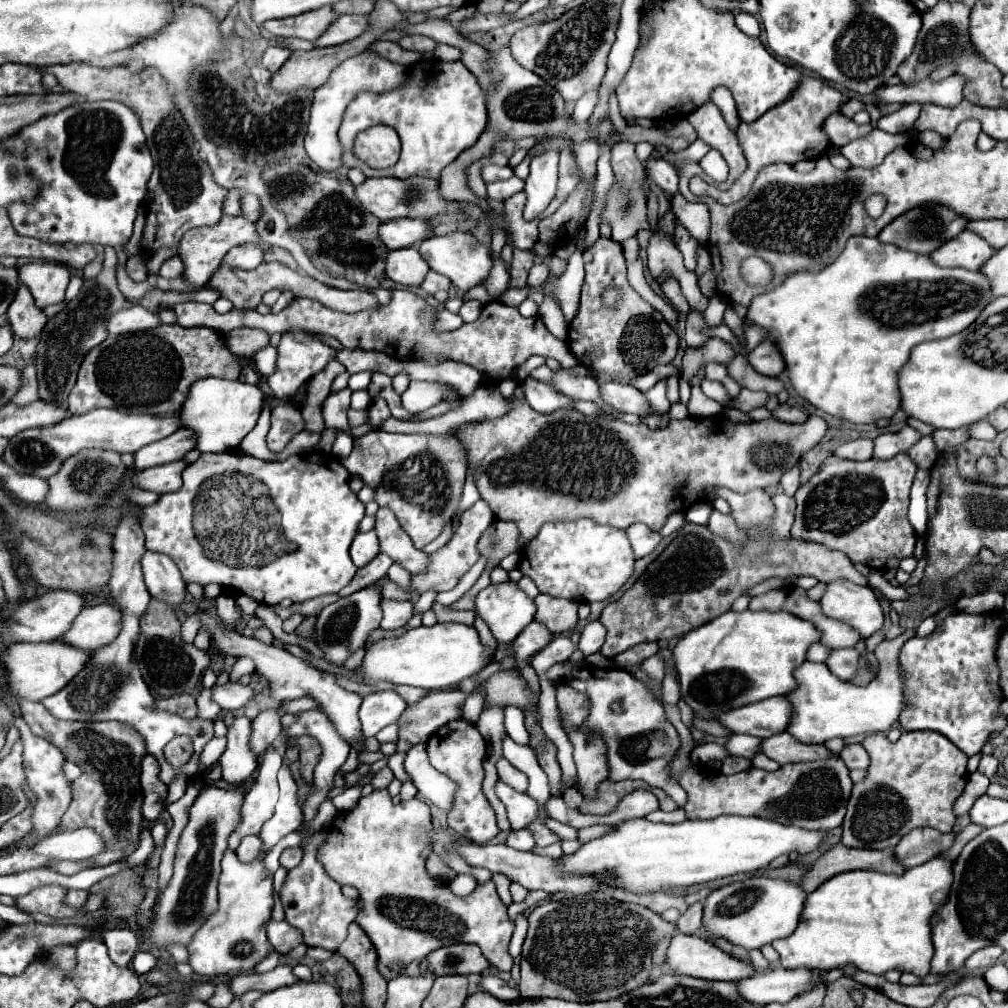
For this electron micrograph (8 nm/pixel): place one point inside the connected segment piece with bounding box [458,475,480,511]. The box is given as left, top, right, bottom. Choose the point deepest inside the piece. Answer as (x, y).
(470, 496)

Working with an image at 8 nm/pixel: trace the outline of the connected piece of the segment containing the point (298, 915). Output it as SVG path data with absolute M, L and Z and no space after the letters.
M326 831L314 833L310 841L304 847L304 859L298 867L290 869L286 875L286 881L280 889L280 901L284 907L286 921L302 931L304 943L308 947L324 947L330 951L336 951L338 945L346 939L348 925L356 919L360 911L360 901L346 899L340 891L340 885L332 881L330 875L322 869L322 863L316 859L316 849L324 841Z

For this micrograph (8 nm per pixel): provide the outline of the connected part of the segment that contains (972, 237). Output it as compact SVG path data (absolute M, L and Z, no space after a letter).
M964 229L958 237L954 237L954 241L948 241L942 249L936 249L930 259L942 267L964 267L978 271L994 253L996 249L992 249L980 235Z

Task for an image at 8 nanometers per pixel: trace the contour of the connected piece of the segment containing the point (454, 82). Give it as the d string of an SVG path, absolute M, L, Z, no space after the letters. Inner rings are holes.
M424 59L410 69L408 85L388 93L360 93L346 109L340 125L340 143L344 145L344 165L358 167L366 177L398 177L412 175L440 177L440 171L452 163L464 149L472 147L486 129L488 111L484 105L484 91L474 73L460 61L448 63L438 59ZM372 125L390 125L398 131L402 153L390 169L370 169L354 155L354 139L360 131Z

